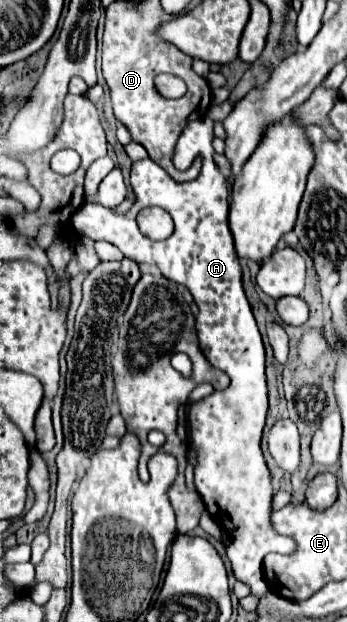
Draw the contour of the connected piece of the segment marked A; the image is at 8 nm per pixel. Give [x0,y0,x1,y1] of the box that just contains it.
[71,116,295,598]

